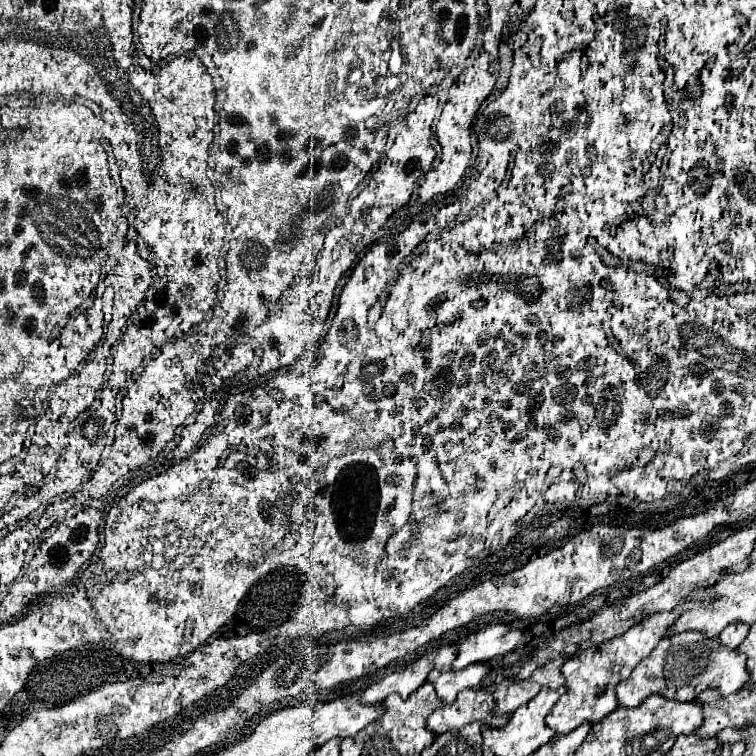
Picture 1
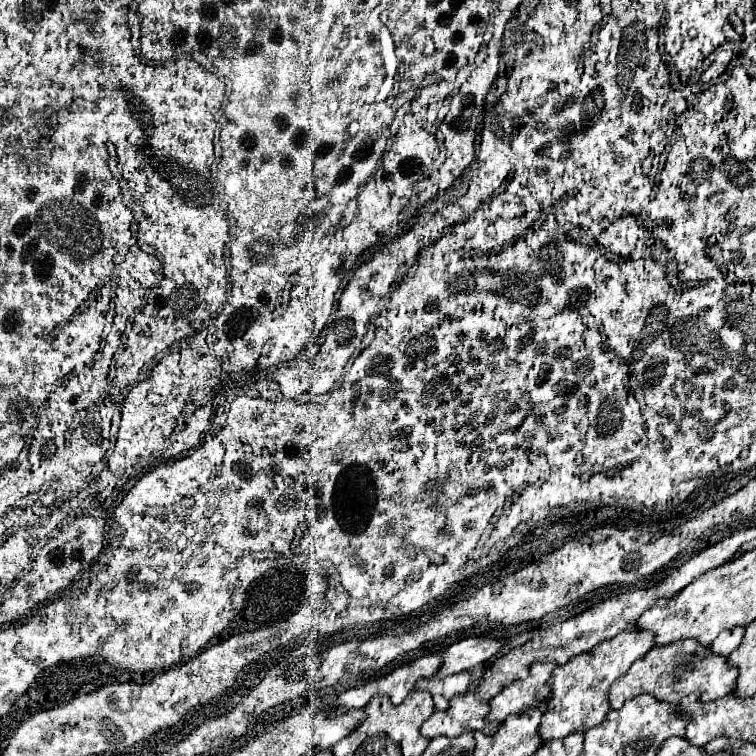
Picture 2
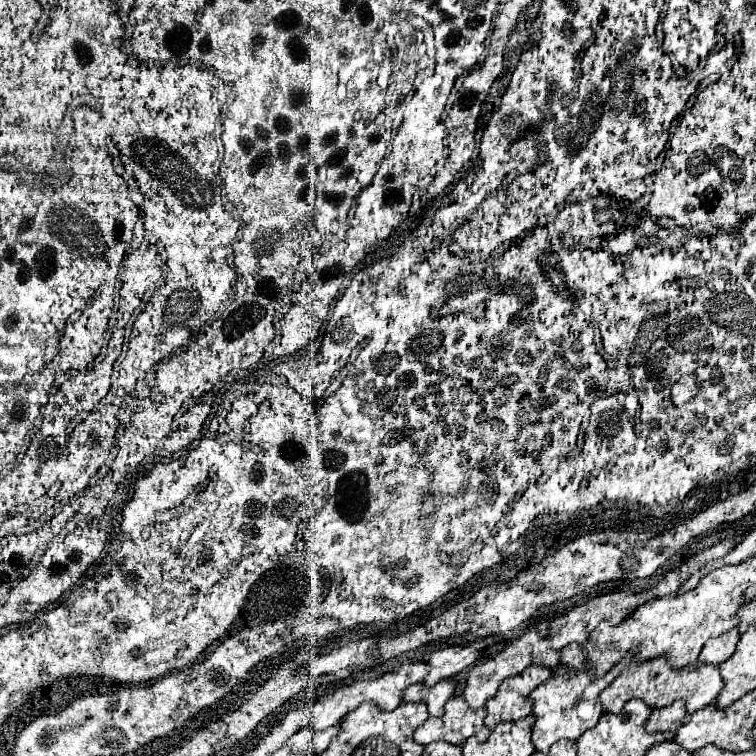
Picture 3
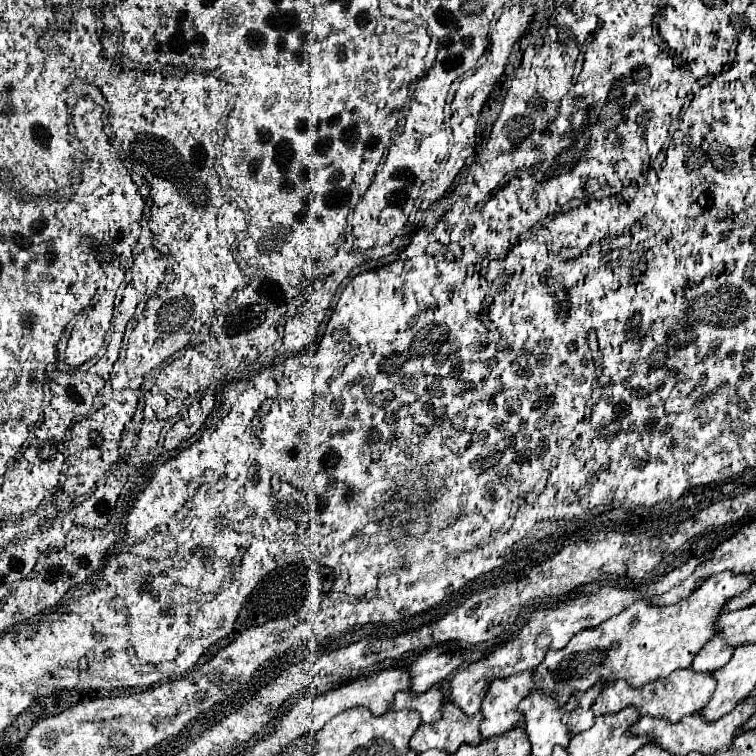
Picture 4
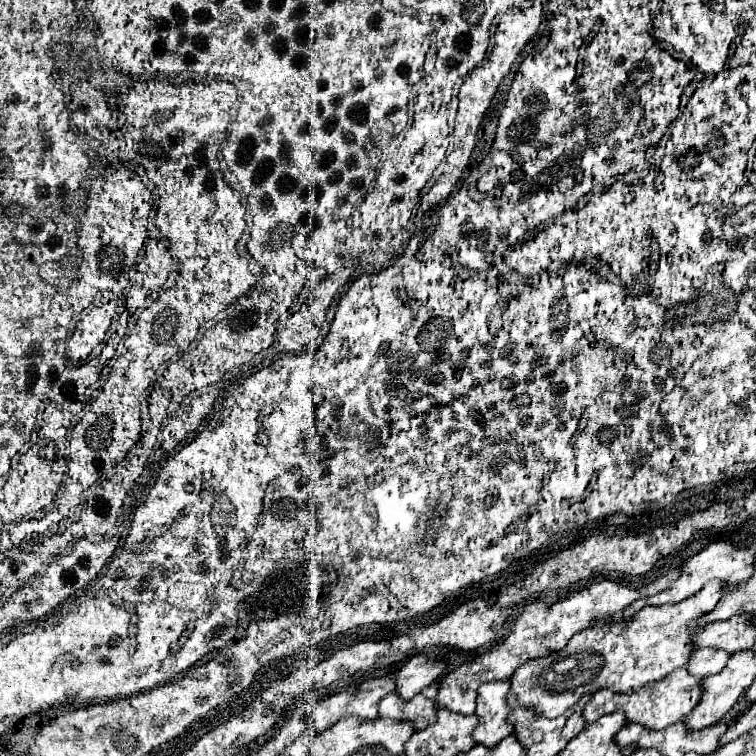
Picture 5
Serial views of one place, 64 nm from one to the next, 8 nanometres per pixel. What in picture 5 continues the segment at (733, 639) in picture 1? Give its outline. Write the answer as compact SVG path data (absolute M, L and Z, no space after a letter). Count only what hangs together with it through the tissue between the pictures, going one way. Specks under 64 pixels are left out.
M700 648L700 652L692 652L690 656L690 662L686 666L688 674L696 676L696 678L704 678L704 676L710 676L710 674L718 674L726 662L728 662L728 652L716 652L714 648Z

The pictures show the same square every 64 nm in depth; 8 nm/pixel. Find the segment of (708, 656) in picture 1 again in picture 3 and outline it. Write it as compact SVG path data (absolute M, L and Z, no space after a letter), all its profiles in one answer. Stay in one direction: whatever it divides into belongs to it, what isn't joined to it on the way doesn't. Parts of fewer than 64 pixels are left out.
M660 660L656 664L640 664L640 668L626 668L606 690L600 694L600 704L604 712L618 714L628 700L642 700L646 702L652 710L660 710L664 706L674 704L676 700L686 702L686 712L696 712L698 708L704 708L712 704L722 688L722 676L718 668L704 666L700 668L698 664L688 664L688 668L674 670L674 668L664 668Z

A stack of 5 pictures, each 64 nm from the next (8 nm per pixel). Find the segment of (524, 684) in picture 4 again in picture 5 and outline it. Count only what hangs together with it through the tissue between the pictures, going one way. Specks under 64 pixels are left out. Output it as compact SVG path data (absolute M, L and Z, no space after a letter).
M486 682L478 686L476 696L476 716L478 726L472 732L472 738L476 744L482 744L486 748L494 748L500 740L512 734L512 728L508 728L506 716L506 694L508 694L508 682Z

